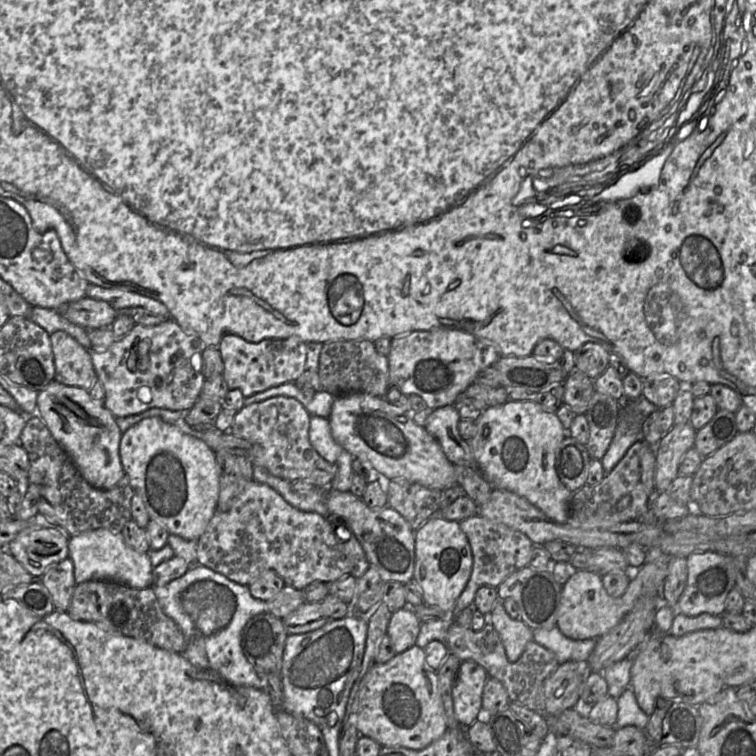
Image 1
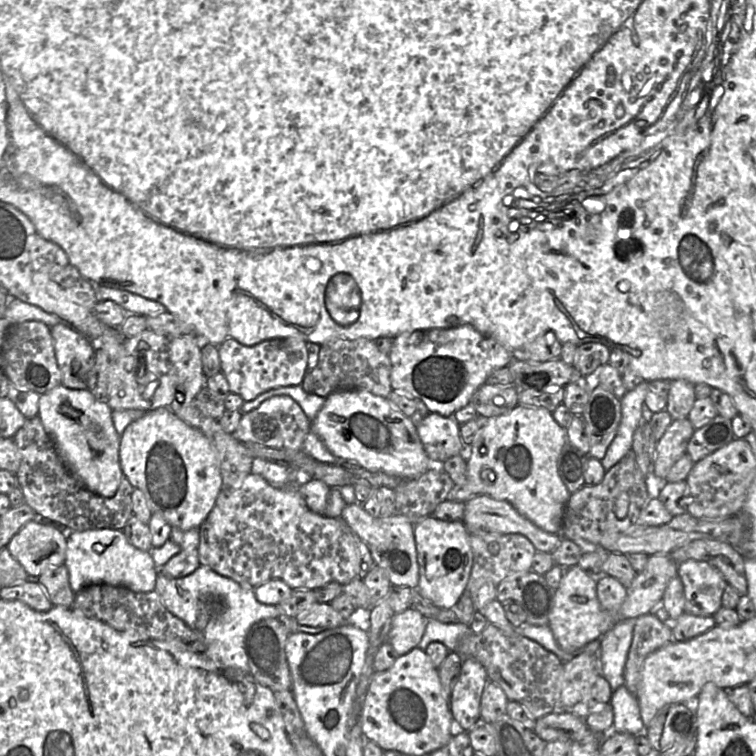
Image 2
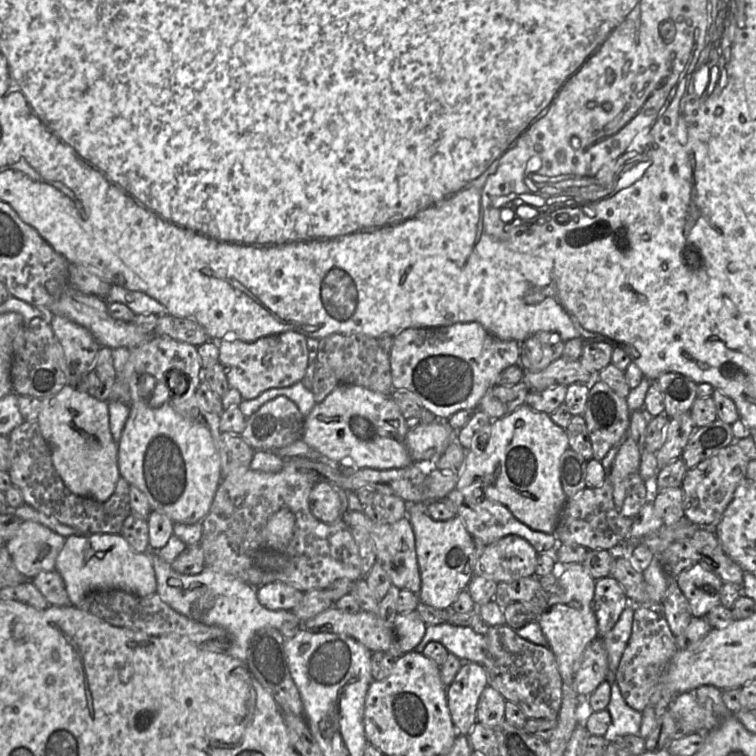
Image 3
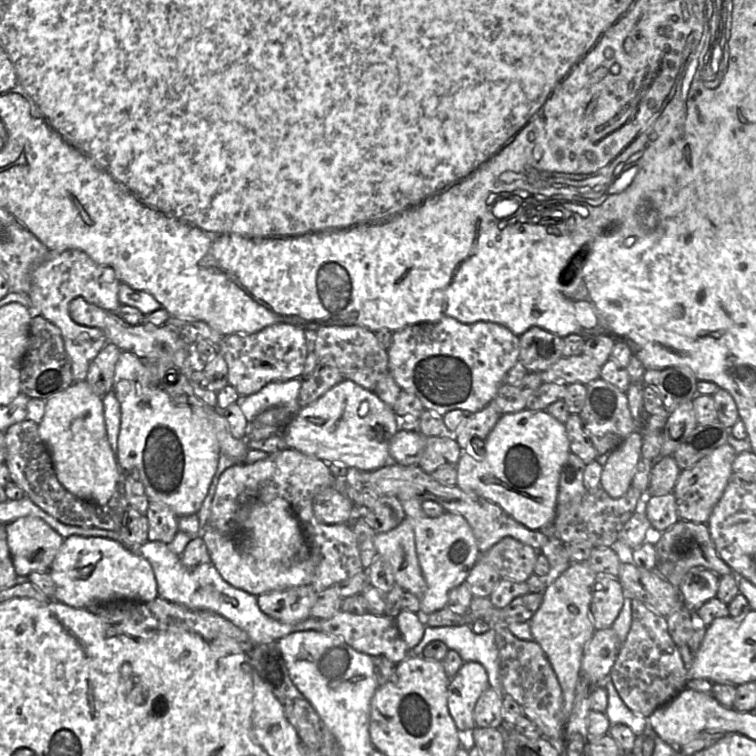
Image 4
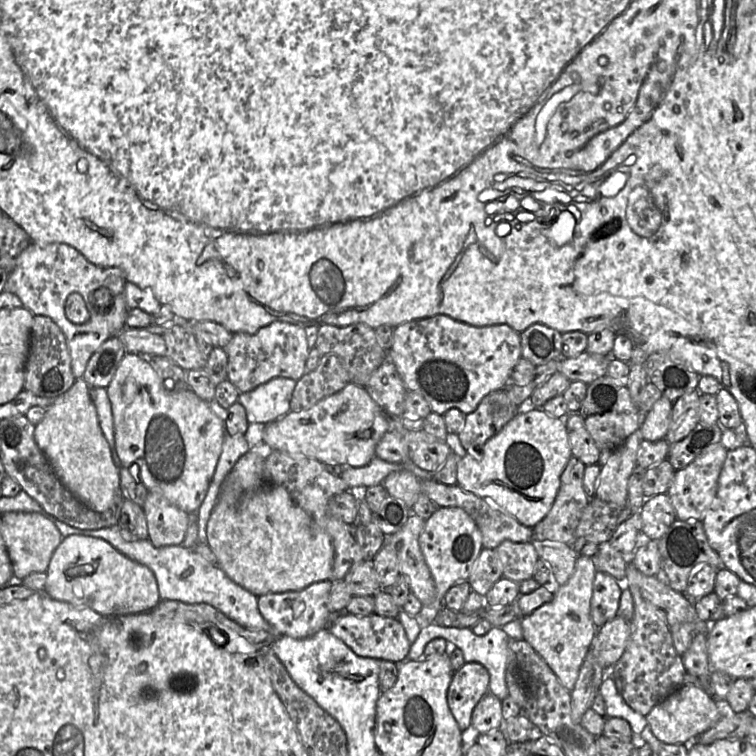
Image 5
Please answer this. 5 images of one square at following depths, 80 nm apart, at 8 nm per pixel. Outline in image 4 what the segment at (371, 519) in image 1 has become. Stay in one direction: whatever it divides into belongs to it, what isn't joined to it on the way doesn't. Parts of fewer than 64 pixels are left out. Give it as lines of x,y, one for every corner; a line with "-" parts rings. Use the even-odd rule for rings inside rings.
407,517
394,529
376,533
374,546
378,556
391,566
395,583
421,598
426,590
415,546
412,524

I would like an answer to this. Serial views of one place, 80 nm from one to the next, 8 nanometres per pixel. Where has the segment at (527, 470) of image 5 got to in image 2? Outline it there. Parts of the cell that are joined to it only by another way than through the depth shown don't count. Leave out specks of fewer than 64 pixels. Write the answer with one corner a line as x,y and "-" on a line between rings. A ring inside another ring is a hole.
518,404
505,414
484,419
484,425
476,431
463,456
467,463
467,482
454,484
447,500
465,502
474,496
488,495
509,502
518,513
542,530
561,534
563,515
571,496
558,472
558,458
566,443
566,429
555,421
552,412
543,407

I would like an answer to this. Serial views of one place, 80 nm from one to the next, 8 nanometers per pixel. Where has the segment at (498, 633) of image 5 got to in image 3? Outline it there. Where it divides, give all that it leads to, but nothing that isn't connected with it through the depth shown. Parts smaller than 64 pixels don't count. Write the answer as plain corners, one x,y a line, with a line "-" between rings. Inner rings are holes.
447,622
427,625
425,635
415,651
423,652
428,642
439,642
449,653
454,654
463,662
475,662
483,666
487,637
476,633
470,626
456,626

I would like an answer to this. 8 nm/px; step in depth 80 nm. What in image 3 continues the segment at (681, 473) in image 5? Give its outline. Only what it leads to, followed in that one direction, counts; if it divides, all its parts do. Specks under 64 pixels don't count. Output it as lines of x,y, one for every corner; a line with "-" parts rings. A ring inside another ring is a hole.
733,442
694,468
687,470
680,486
683,491
684,518
701,527
713,527
732,501
734,492
746,473
749,461
743,450

